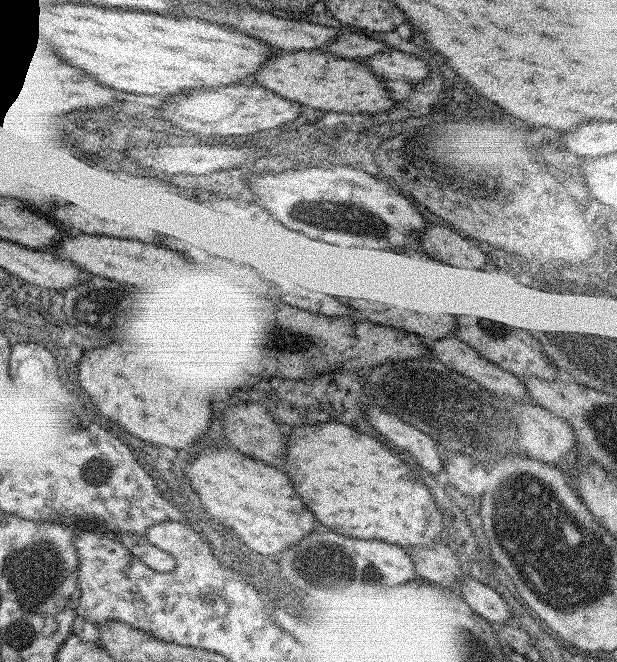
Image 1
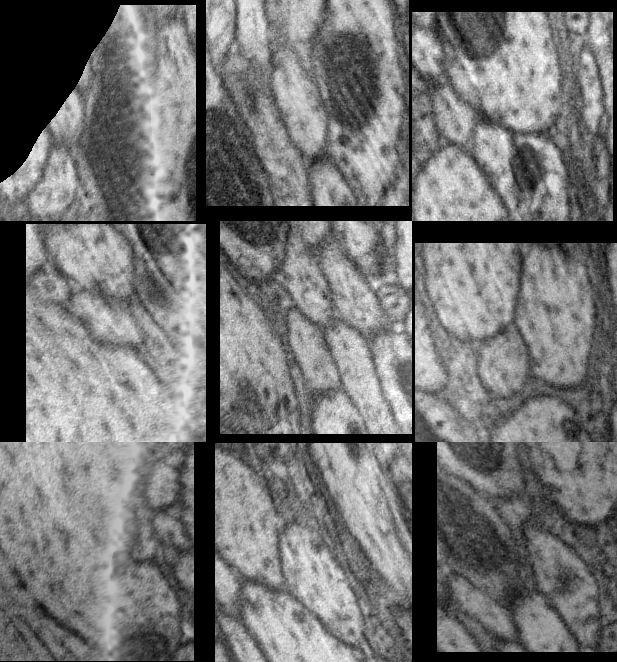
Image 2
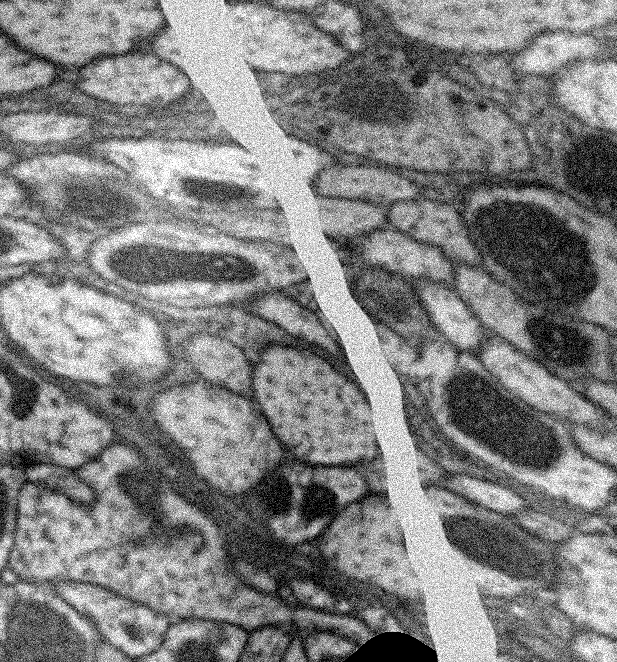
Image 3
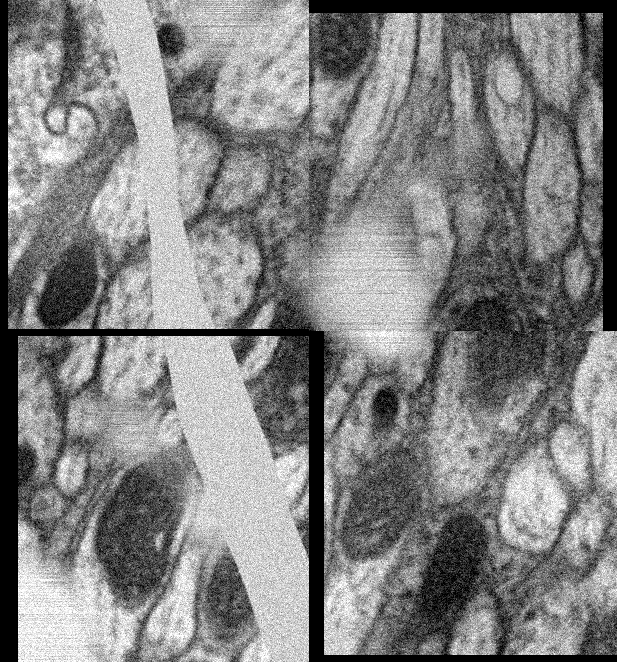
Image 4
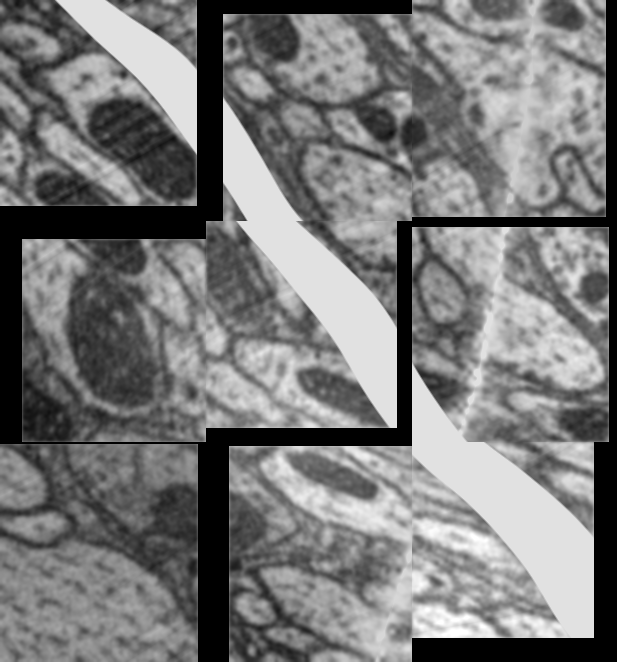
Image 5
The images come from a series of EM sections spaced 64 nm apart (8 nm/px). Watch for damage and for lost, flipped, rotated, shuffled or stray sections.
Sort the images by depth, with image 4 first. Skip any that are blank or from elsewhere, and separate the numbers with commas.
4, 1, 5, 3, 2

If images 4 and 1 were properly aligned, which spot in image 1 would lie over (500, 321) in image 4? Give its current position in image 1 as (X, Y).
(426, 139)

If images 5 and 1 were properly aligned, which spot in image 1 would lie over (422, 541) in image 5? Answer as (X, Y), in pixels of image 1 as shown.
(205, 147)

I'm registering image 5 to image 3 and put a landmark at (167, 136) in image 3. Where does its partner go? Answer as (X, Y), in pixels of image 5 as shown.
(385, 542)

